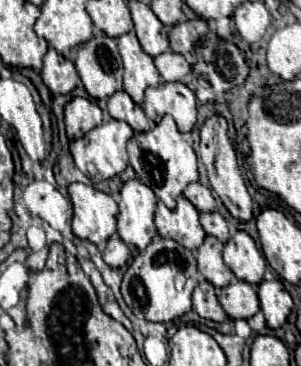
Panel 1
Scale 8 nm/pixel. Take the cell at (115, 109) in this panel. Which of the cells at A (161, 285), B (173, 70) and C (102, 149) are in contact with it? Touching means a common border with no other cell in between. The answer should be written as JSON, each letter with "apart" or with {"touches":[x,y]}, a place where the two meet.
{"A":"apart","B":"apart","C":{"touches":[125,122]}}

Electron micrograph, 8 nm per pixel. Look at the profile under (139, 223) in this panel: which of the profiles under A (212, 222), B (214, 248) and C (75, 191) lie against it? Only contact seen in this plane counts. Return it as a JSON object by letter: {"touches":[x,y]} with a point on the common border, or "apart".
{"A":"apart","B":"apart","C":{"touches":[117,214]}}

